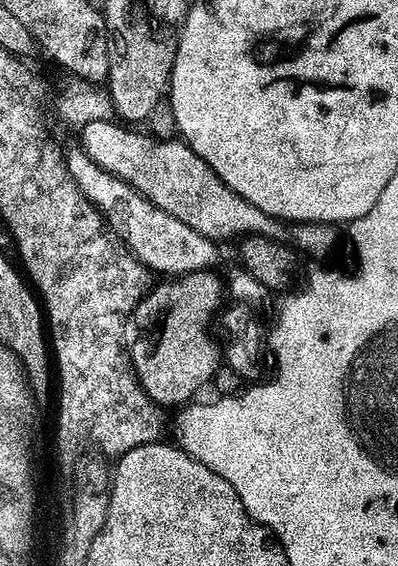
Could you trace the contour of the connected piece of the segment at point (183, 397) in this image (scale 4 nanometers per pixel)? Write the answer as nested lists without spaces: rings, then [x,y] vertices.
[[[212,270],[187,272],[184,276],[165,279],[165,284],[149,287],[136,306],[134,324],[144,329],[130,344],[132,371],[140,379],[144,393],[165,409],[187,405],[193,399],[191,396],[204,383],[207,385],[216,369],[221,367],[221,349],[218,344],[216,348],[208,333],[208,323],[211,320],[213,323],[221,307],[216,274]]]

